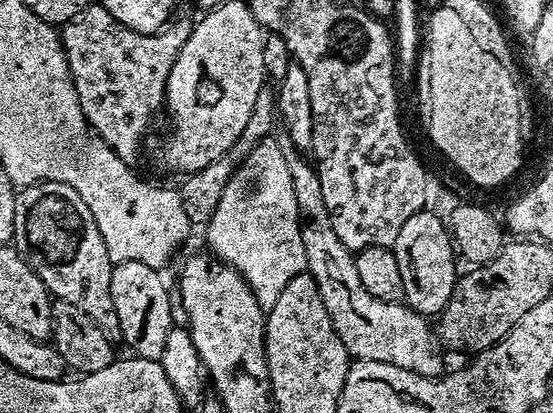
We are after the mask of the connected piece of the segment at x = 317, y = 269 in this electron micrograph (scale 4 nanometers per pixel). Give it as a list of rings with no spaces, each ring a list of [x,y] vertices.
[[[305,221],[300,225],[304,265],[317,287],[317,294],[344,353],[356,361],[375,360],[376,363],[394,364],[423,377],[438,377],[442,373],[441,364],[427,343],[429,334],[431,336],[430,327],[428,330],[426,324],[428,321],[404,303],[383,301],[362,289],[352,251],[338,242],[328,227],[321,226]]]

